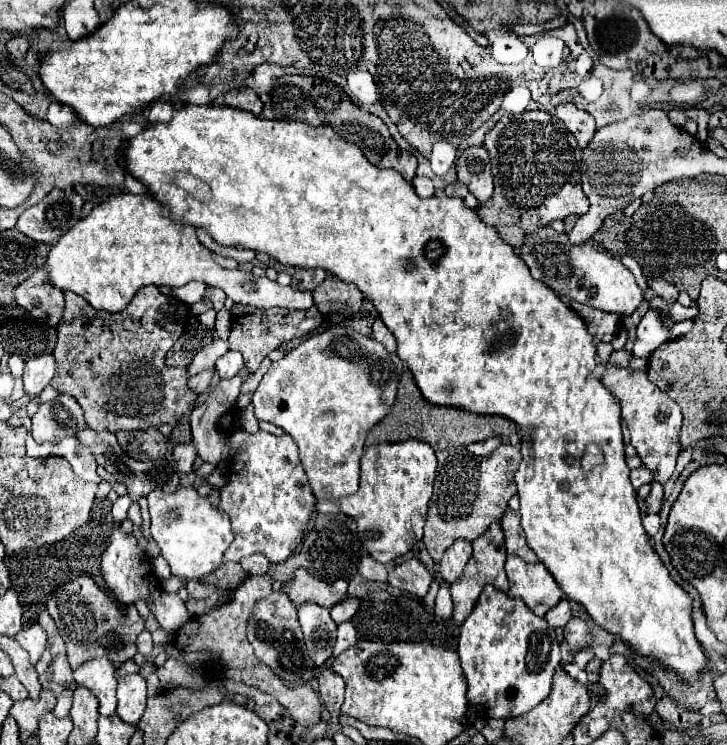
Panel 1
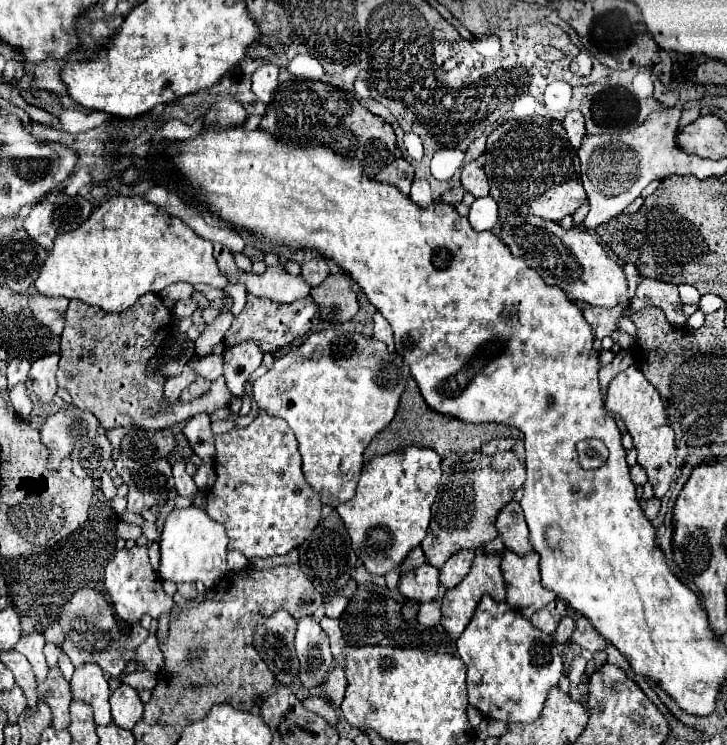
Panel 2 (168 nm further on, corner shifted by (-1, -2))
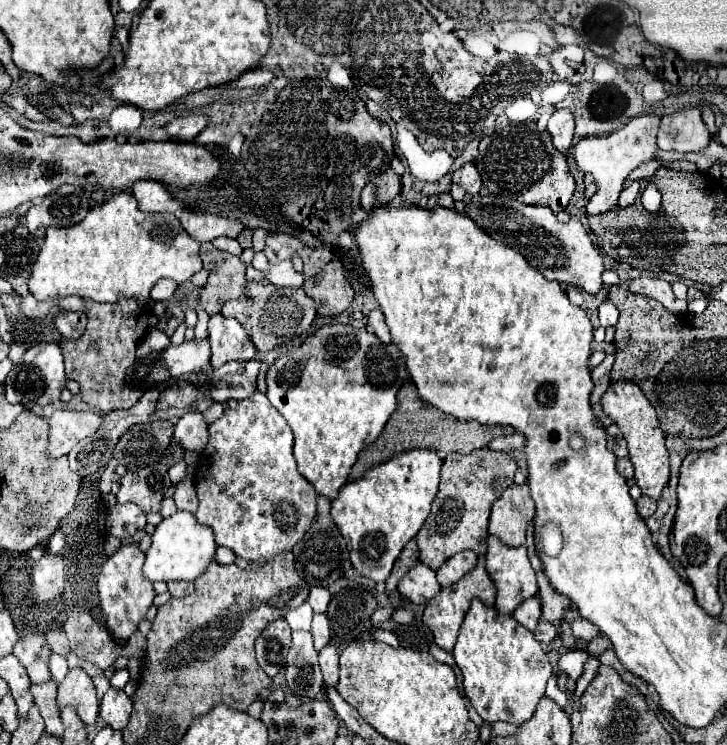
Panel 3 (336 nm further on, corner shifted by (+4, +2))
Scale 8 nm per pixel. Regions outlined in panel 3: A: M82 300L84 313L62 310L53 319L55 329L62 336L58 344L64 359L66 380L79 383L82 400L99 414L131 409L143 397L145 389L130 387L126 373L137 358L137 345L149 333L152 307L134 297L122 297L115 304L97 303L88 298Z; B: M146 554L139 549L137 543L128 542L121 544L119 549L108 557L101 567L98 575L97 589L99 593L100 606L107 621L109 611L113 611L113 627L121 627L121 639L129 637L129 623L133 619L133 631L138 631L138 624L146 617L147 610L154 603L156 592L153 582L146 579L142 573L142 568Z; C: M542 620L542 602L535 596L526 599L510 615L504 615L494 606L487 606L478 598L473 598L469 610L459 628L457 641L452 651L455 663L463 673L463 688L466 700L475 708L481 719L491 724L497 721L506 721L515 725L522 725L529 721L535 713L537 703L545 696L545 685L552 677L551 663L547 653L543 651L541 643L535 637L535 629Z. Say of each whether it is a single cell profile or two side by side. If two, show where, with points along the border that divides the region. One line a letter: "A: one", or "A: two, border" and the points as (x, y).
A: two, border (84, 312), (86, 319), (84, 330), (77, 338), (62, 338)
B: one
C: two, border (512, 614), (520, 624), (533, 632)

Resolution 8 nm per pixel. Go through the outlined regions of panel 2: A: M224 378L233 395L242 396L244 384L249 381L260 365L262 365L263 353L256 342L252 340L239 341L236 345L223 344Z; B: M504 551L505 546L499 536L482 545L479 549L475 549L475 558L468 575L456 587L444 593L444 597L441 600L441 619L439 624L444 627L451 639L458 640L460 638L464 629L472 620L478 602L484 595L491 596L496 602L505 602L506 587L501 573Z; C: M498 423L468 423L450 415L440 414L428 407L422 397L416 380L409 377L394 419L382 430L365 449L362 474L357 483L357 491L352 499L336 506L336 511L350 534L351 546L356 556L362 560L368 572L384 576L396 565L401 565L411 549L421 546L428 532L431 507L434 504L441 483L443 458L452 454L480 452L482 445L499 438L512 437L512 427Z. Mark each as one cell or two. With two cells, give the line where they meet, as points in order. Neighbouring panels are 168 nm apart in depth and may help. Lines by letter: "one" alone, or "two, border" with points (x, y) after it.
A: one
B: one
C: two, border (442, 458), (429, 447), (411, 444), (399, 450), (376, 455), (365, 463)

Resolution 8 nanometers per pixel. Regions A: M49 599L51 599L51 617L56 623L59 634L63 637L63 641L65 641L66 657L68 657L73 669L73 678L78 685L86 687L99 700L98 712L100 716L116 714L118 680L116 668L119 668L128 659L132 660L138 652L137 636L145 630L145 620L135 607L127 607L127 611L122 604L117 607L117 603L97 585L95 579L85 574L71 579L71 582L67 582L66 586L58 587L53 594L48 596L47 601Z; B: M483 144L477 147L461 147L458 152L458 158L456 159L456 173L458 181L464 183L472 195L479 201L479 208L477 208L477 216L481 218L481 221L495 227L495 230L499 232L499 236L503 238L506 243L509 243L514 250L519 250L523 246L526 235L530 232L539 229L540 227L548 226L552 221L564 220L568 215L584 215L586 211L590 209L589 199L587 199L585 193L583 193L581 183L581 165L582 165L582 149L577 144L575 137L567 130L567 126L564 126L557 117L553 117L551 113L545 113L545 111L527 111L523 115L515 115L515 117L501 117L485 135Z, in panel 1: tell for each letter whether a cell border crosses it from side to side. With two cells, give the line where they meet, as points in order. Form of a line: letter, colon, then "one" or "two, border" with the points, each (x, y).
A: two, border (116, 667), (103, 655), (91, 658), (73, 670)
B: two, border (483, 143), (491, 166), (493, 192), (489, 198), (479, 204)

